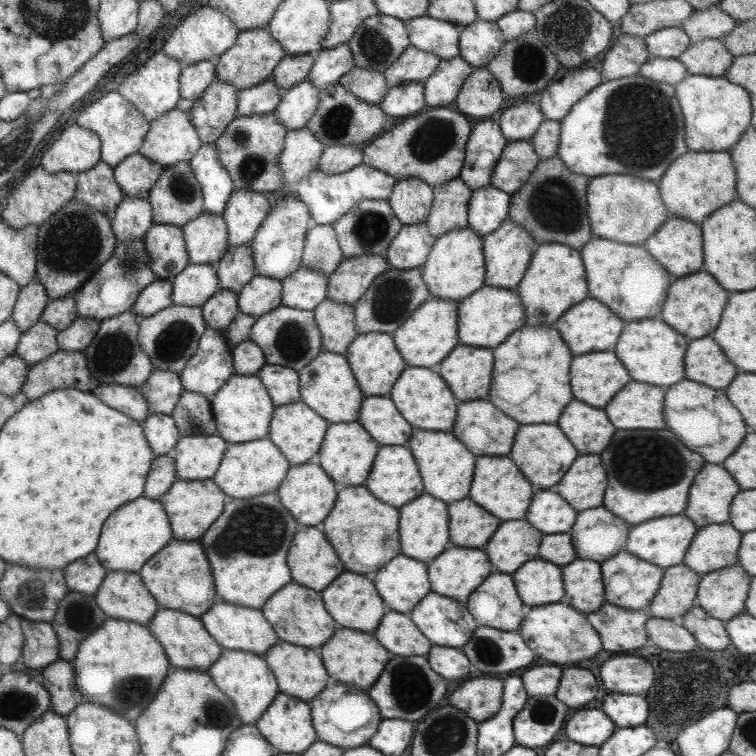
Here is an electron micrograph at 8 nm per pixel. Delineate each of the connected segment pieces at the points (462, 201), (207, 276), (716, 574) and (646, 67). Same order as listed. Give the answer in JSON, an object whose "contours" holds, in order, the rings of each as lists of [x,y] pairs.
{"contours":[[[[457,177],[432,188],[433,200],[425,226],[429,235],[437,238],[453,229],[468,227],[467,205],[471,191]]],[[[189,263],[171,282],[173,305],[200,307],[220,289],[214,265]]],[[[738,564],[705,573],[698,582],[695,603],[711,618],[728,621],[744,612],[750,577]]],[[[649,55],[639,67],[637,74],[654,82],[665,82],[670,86],[675,86],[684,80],[687,72],[685,72],[685,65],[677,59]]]]}

